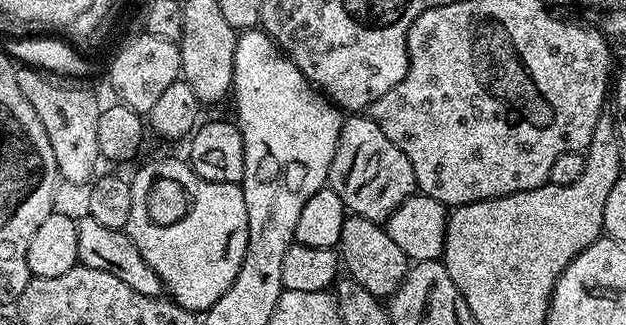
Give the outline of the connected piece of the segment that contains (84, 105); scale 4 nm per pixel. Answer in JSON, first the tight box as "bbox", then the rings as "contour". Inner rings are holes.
{"bbox":[16,67,100,186],"contour":[[[31,67],[16,68],[16,84],[24,99],[32,103],[32,111],[36,111],[40,123],[44,123],[44,131],[48,131],[48,143],[52,143],[52,155],[56,155],[59,178],[65,184],[67,181],[70,185],[85,186],[95,176],[94,168],[100,162],[96,143],[96,123],[100,112],[97,95],[85,89],[82,83],[55,79]]]}

